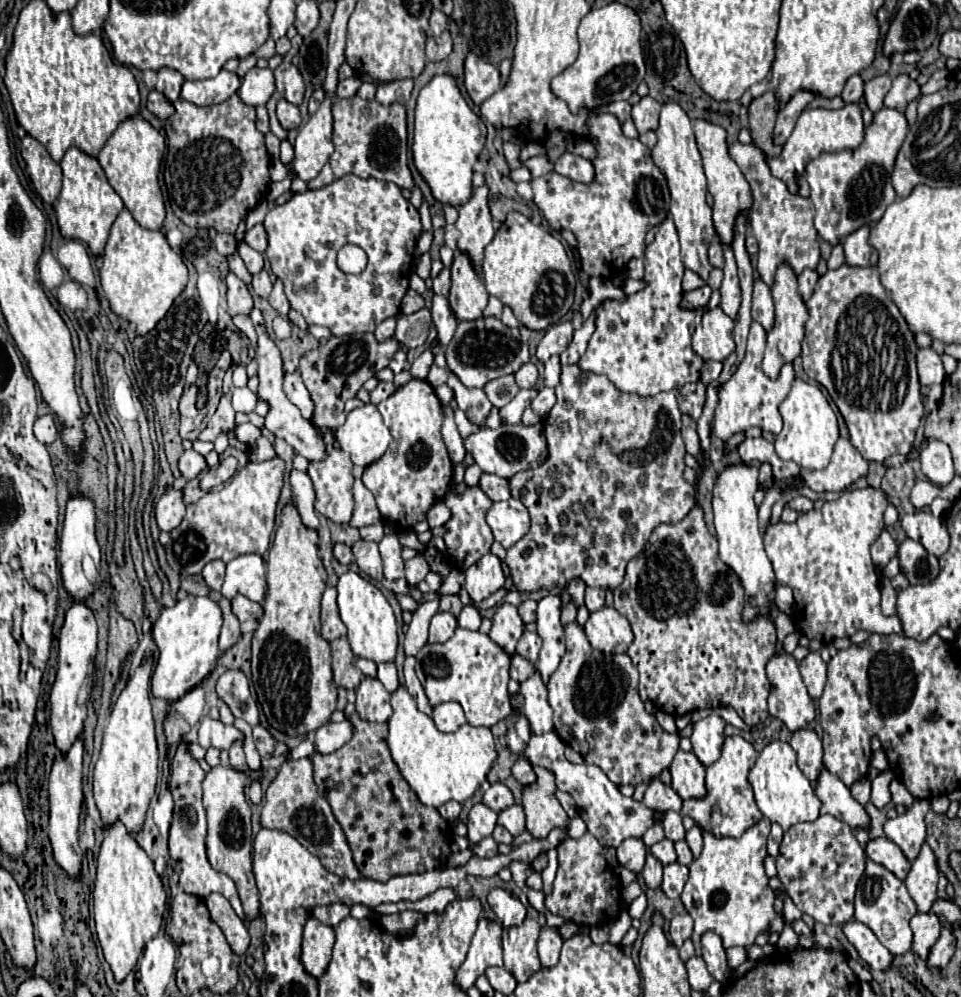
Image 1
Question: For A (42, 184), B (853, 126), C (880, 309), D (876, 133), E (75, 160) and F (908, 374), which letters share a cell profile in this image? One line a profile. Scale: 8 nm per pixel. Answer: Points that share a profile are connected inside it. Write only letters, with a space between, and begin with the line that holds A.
A
B
C F
D
E

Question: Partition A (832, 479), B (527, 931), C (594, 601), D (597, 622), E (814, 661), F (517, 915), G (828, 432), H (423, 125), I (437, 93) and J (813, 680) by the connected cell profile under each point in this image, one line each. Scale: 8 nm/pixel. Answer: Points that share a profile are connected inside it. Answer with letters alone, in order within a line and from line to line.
A
B
C
D
E J
F
G
H I

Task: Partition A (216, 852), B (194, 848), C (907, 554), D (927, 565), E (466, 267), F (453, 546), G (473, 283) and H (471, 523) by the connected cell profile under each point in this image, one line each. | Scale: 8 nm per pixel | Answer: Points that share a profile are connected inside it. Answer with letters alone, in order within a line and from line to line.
A
B
C D
E G
F H

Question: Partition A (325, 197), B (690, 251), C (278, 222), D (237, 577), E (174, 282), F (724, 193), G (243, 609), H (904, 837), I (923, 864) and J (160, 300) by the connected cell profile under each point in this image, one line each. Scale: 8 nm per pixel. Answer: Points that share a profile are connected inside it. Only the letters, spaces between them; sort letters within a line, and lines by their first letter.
A C
B
D
E J
F
G
H
I

